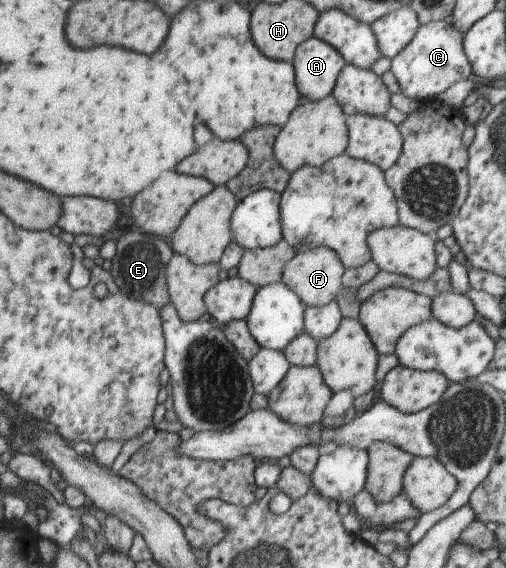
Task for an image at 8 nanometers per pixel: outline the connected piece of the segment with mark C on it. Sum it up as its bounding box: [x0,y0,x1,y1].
[390,20,471,98]

